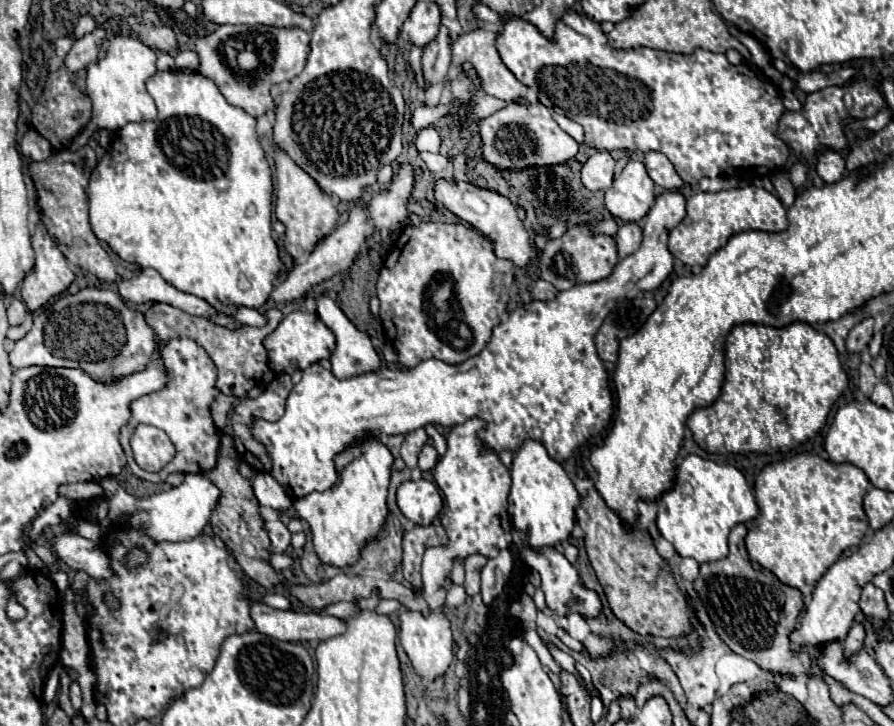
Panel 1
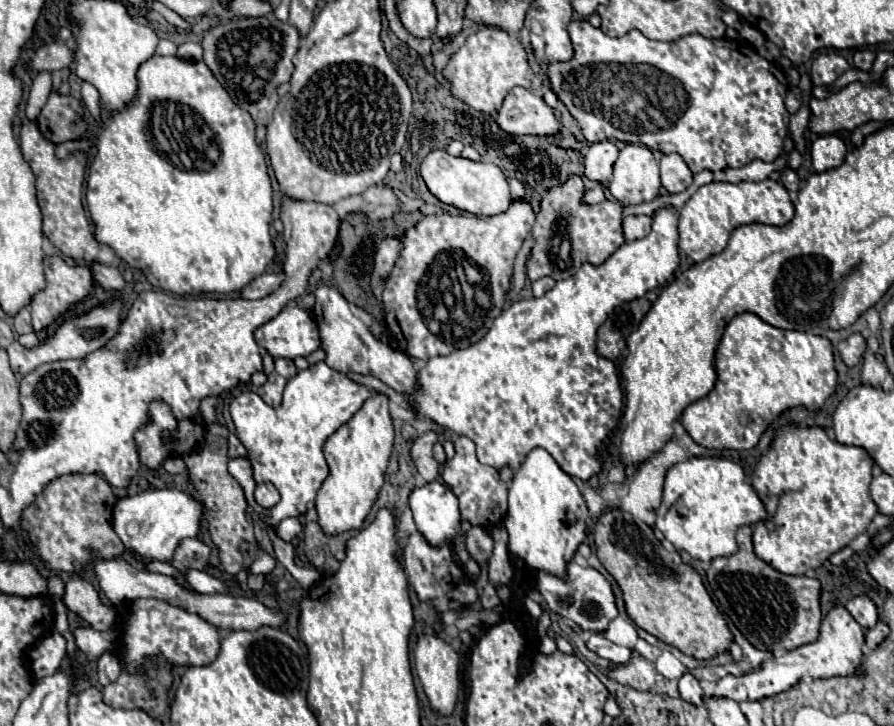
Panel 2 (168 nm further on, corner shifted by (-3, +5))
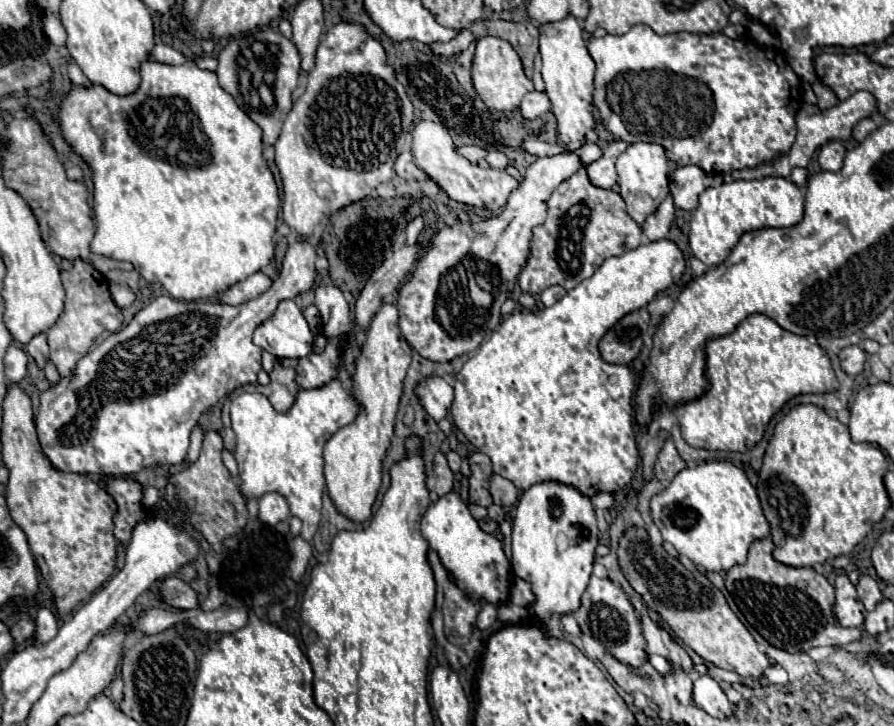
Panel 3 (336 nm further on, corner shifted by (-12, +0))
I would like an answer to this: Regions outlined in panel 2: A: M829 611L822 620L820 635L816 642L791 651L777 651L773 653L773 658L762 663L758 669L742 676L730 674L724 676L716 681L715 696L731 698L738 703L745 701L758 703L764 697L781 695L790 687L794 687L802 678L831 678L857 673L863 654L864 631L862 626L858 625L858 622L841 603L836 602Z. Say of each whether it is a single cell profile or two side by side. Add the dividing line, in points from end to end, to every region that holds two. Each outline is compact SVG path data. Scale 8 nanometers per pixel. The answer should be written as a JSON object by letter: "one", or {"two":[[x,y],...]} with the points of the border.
{"A":"one"}

